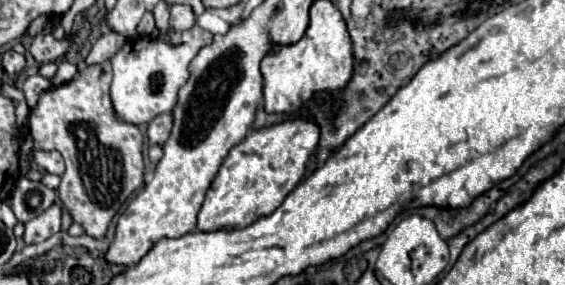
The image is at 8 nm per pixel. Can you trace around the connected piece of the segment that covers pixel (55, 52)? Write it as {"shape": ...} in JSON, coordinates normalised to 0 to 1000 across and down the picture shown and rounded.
{"shape":[[[65,119],[55,154],[55,189],[69,225],[97,218],[108,204],[126,161],[126,140],[97,140],[94,119]]]}

